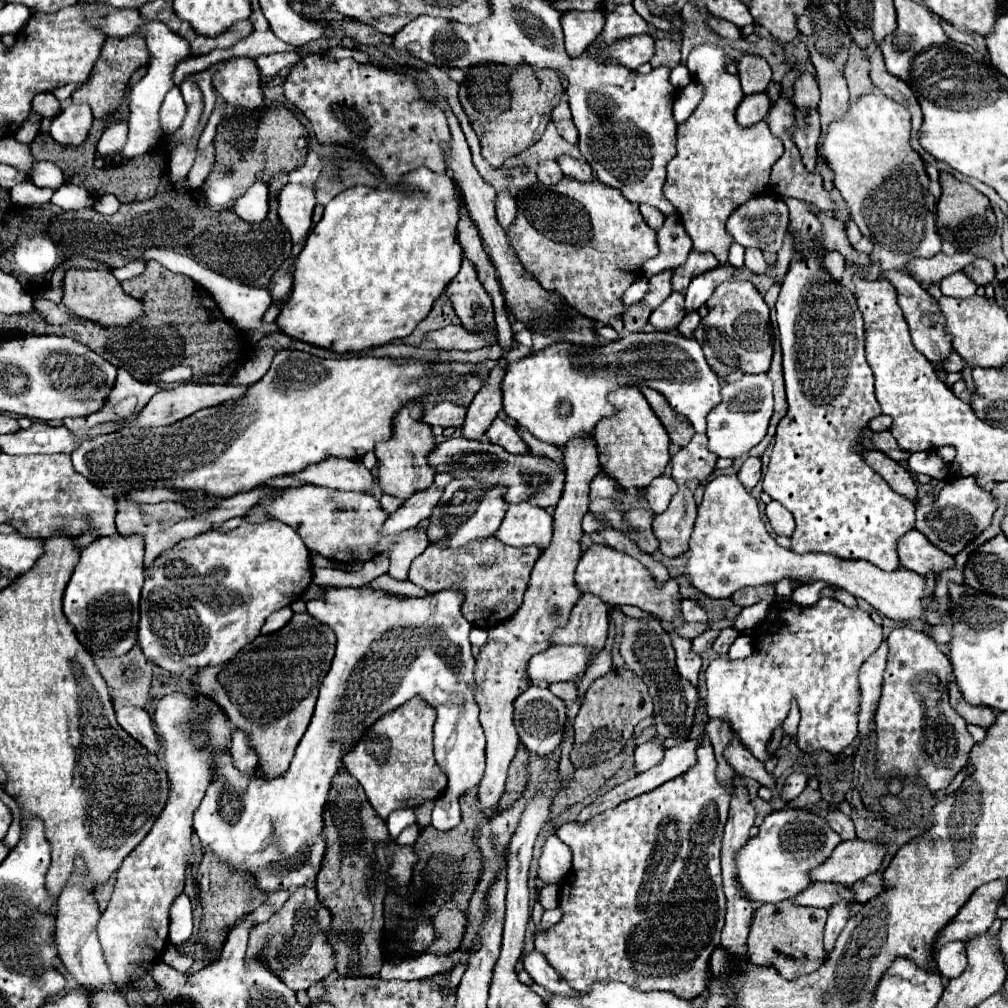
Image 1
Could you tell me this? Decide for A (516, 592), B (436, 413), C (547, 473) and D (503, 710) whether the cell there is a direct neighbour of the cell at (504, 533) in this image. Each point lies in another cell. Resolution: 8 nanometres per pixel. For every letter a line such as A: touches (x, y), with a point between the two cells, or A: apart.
A: touches (517, 546)
B: apart
C: touches (528, 503)
D: touches (552, 534)

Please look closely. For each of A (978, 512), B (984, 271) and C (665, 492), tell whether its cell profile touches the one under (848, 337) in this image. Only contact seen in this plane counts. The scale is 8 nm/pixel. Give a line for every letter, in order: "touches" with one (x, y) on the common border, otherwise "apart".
A: touches (914, 516)
B: apart
C: apart

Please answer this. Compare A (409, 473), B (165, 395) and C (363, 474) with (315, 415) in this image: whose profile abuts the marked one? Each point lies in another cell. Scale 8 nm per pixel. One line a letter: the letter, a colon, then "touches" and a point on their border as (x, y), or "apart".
A: touches (391, 426)
B: touches (186, 416)
C: touches (324, 460)

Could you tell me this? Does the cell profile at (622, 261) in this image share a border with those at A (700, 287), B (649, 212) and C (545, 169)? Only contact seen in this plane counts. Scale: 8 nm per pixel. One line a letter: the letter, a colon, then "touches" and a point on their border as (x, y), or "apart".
A: apart
B: touches (645, 221)
C: touches (554, 184)

